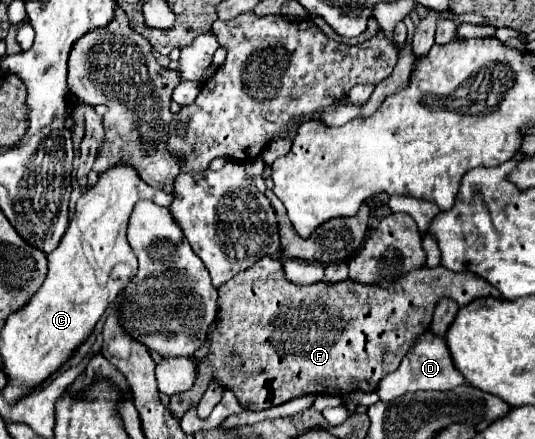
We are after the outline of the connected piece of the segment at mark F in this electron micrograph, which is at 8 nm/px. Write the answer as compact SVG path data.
M270 256L258 260L222 284L218 288L218 296L220 322L216 324L216 330L210 332L212 346L208 358L198 364L200 368L192 388L170 398L170 410L176 418L182 418L190 406L198 404L212 376L224 388L230 388L236 394L240 406L246 410L266 410L304 394L342 396L356 390L374 392L380 380L400 366L404 352L408 352L416 336L430 324L438 298L454 298L460 306L484 296L502 298L502 294L484 278L474 276L472 272L452 272L444 266L410 272L408 276L396 280L392 288L368 288L366 284L356 284L352 280L342 280L338 284L318 282L298 286L284 278L282 262Z

